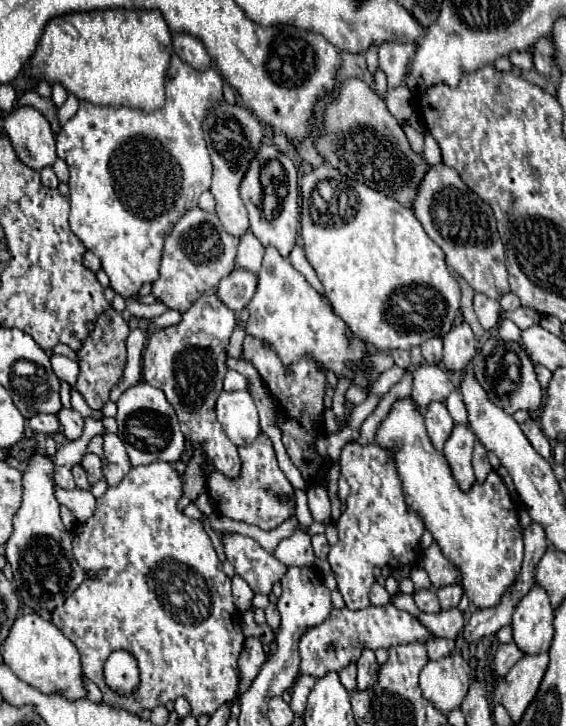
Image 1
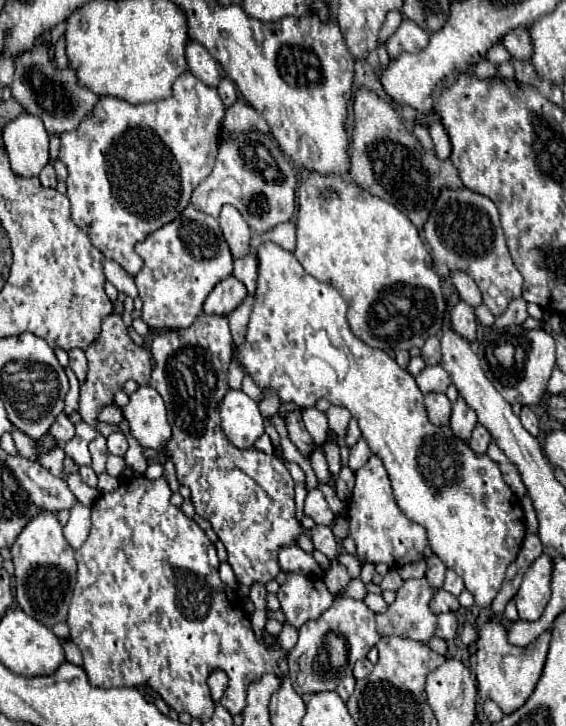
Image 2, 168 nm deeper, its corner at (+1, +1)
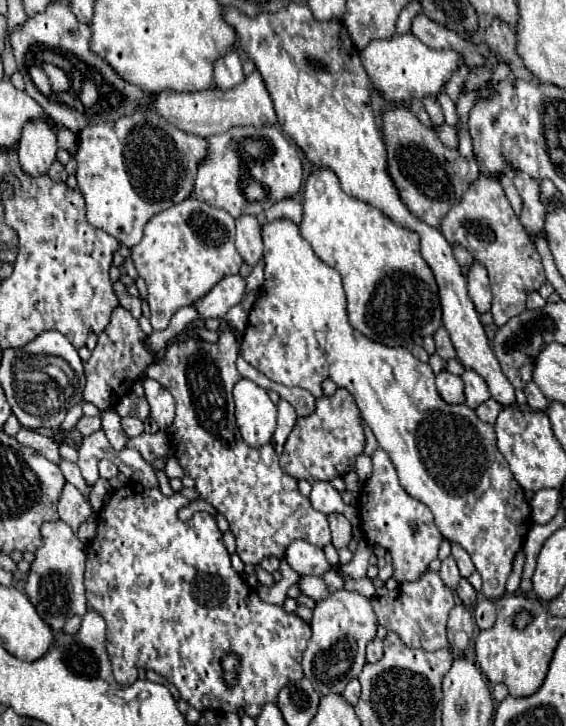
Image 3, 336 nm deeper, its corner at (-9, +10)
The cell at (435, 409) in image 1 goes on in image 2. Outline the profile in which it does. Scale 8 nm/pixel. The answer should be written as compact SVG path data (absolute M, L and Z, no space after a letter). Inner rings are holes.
M436 392L426 394L424 396L424 406L426 406L430 422L434 422L438 426L446 426L450 422L452 402L446 398L446 394L436 394Z

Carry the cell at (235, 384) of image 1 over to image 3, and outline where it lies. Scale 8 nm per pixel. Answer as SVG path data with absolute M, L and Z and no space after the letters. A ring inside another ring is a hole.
M278 219L274 223L264 223L262 239L266 281L248 317L248 327L240 345L242 357L274 383L302 387L316 399L322 397L322 383L326 379L334 381L340 389L348 389L378 445L390 455L404 491L432 511L444 539L466 549L476 571L482 575L482 593L488 599L502 597L512 571L512 559L522 549L526 533L532 527L532 513L524 489L512 477L504 455L496 449L494 427L482 423L464 403L446 405L436 391L434 373L428 363L418 361L404 347L380 345L350 325L340 273L314 255L292 221Z

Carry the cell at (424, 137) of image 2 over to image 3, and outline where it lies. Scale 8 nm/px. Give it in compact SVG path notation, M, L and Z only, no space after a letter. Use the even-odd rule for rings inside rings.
M440 125L440 127L434 127L434 131L436 131L436 135L440 137L440 141L446 145L446 147L450 147L450 149L454 149L456 145L458 145L458 137L456 137L456 129L454 127L450 127L450 125Z

